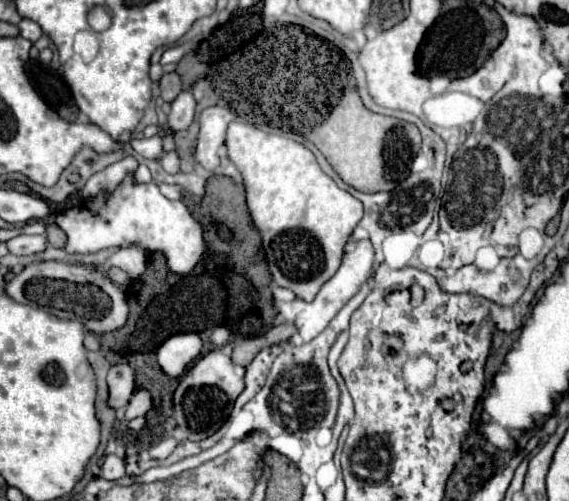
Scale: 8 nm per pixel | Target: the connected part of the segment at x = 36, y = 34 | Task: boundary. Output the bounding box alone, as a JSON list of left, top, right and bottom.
[18,20,42,42]

